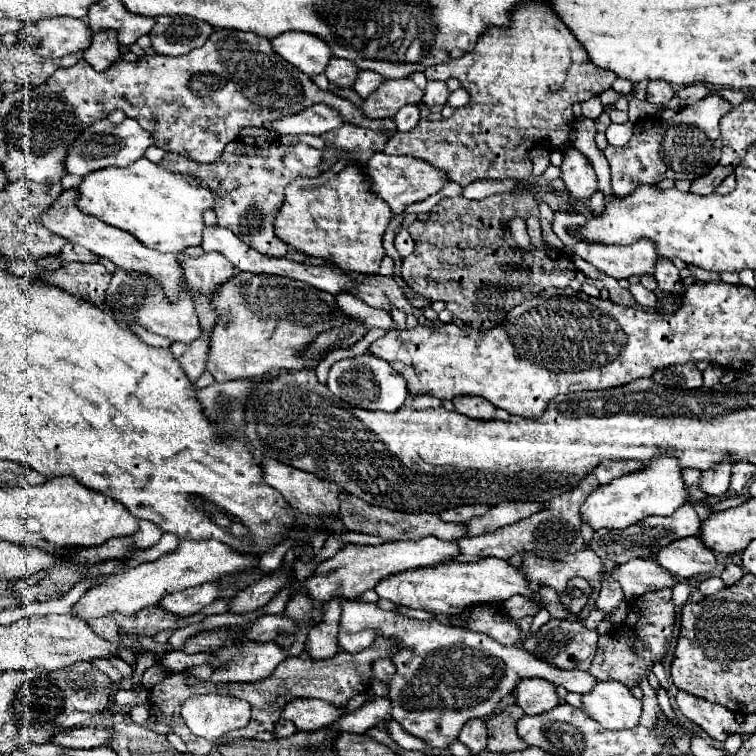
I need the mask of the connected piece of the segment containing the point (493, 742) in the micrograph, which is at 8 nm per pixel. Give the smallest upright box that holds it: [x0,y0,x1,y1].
[488,704,528,752]

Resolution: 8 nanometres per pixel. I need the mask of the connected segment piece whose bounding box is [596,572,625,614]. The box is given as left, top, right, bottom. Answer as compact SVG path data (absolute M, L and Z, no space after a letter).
M606 572L606 574L608 574L608 576L602 580L596 606L598 606L604 614L610 614L610 612L624 600L625 595L624 592L622 592L622 588L620 588L620 584L618 584L618 580L614 580L610 572Z

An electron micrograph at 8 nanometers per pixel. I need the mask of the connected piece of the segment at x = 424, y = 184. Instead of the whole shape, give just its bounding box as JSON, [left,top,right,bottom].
[364,152,448,214]

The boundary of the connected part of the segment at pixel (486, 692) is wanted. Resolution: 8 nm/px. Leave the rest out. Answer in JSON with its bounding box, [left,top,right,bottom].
[338,598,596,750]

